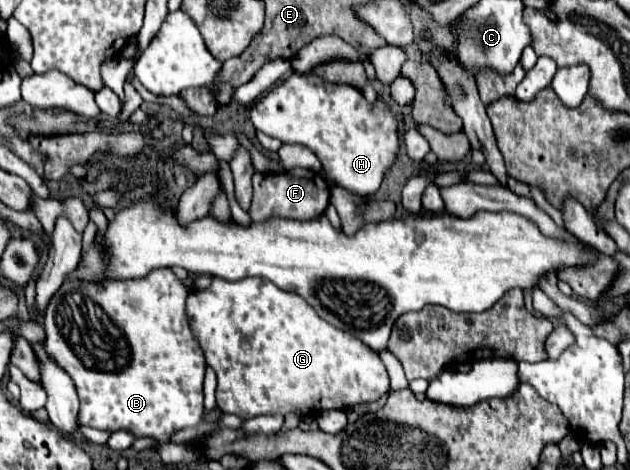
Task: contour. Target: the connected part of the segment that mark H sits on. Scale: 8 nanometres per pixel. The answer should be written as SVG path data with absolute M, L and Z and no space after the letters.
M295 72L253 104L251 120L259 132L281 142L295 142L311 148L323 164L327 180L361 198L379 190L383 174L393 164L399 144L395 118L381 100L371 108L365 96L353 86L331 84Z

